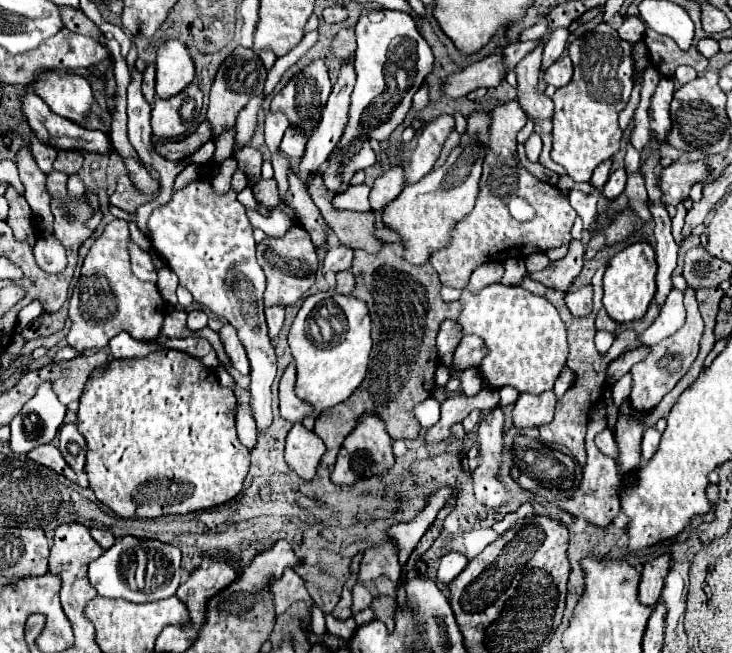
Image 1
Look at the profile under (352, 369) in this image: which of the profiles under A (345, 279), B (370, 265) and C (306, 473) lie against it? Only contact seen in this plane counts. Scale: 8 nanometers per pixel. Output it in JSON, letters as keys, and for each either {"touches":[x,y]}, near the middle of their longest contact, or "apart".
{"A":{"touches":[342,294]},"B":{"touches":[367,363]},"C":{"touches":[306,427]}}

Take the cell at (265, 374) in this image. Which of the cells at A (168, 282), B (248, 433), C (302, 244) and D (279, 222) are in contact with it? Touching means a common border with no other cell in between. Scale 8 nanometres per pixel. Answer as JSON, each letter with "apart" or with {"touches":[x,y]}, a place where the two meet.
{"A":{"touches":[174,273]},"B":{"touches":[251,413]},"C":{"touches":[263,272]},"D":{"touches":[249,219]}}

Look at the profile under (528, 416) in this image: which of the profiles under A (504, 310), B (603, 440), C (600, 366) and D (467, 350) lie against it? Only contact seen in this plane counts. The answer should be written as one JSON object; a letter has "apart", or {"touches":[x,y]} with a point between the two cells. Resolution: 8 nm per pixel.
{"A":{"touches":[536,394]},"B":"apart","C":{"touches":[553,414]},"D":"apart"}

